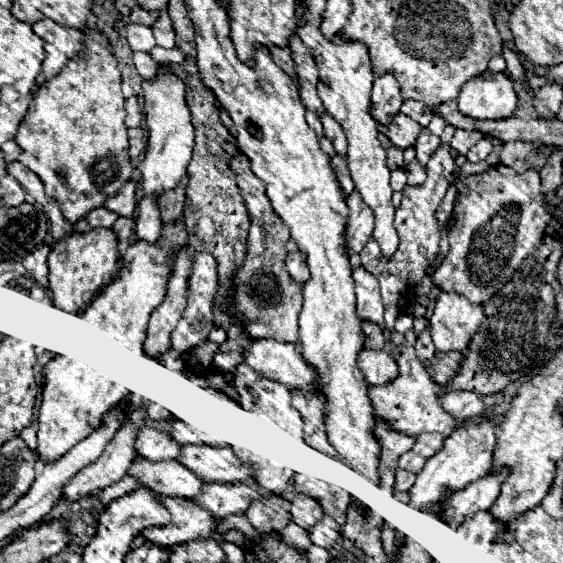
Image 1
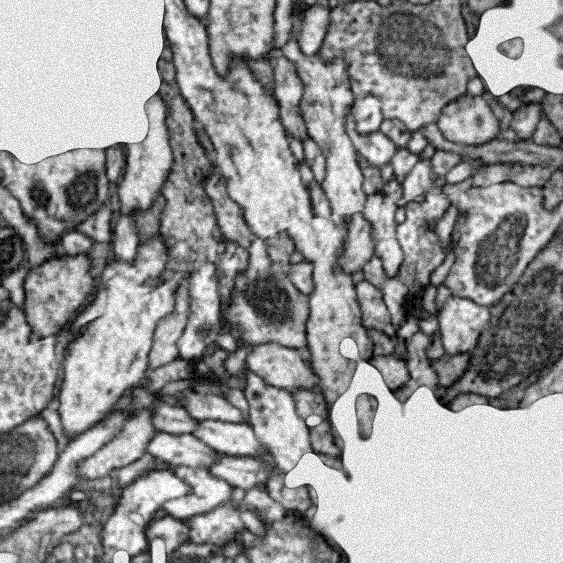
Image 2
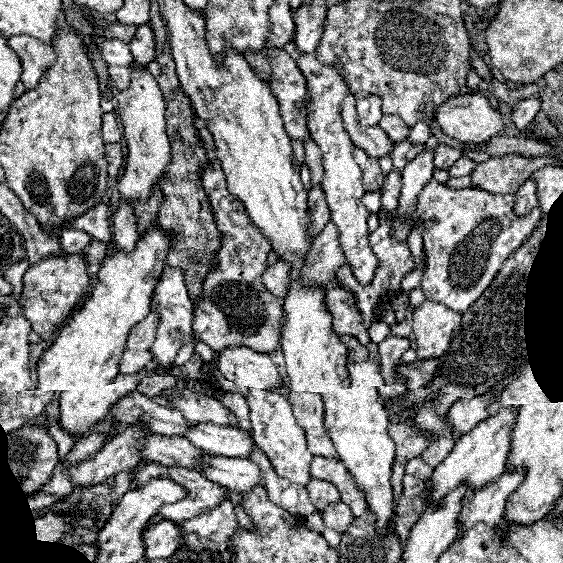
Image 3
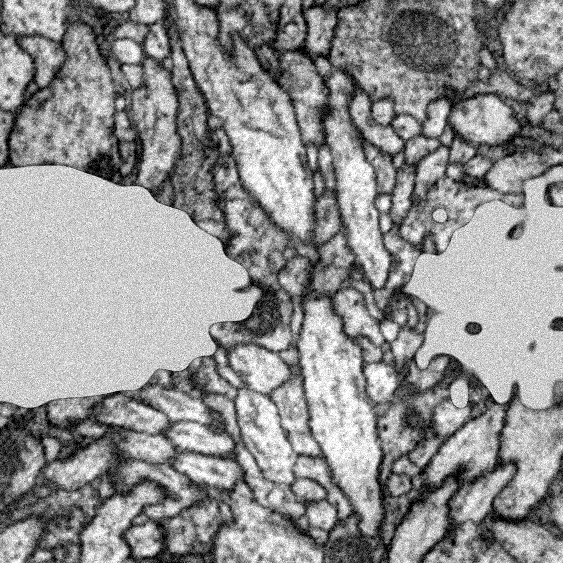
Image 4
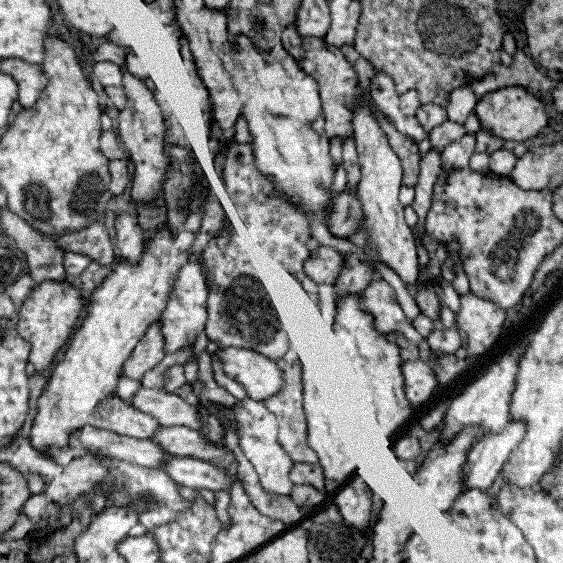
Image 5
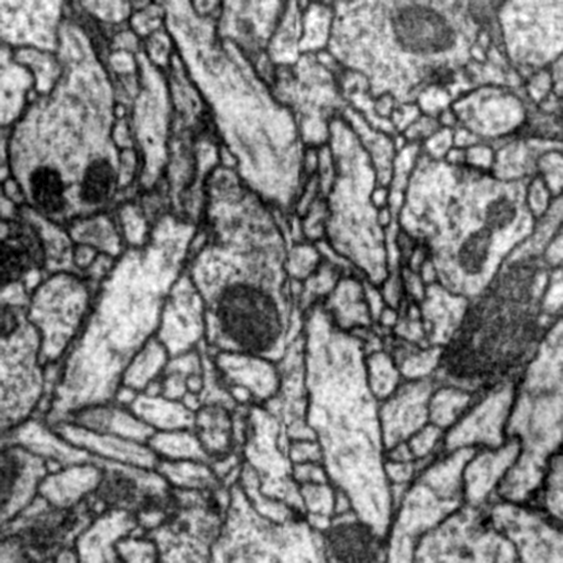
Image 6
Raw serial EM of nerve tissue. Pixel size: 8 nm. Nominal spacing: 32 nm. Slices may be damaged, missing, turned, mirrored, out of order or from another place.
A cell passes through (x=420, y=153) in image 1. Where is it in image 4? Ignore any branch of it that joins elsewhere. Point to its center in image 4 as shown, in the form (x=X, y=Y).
(x=415, y=150)

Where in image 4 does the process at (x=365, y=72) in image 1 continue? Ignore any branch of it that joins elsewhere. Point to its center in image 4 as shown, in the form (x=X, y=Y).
(x=356, y=182)

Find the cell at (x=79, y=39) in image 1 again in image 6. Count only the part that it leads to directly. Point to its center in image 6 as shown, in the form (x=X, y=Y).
(x=47, y=70)

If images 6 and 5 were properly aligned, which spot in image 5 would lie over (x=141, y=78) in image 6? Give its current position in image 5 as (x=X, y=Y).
(x=125, y=89)

